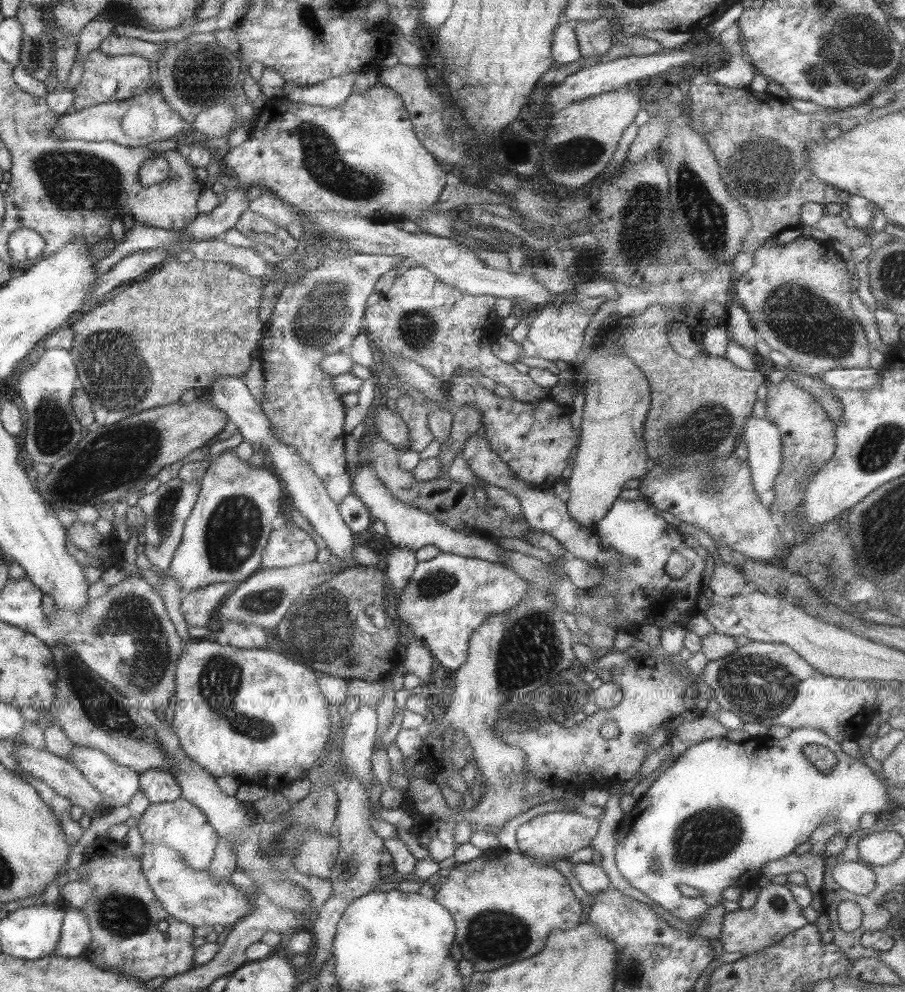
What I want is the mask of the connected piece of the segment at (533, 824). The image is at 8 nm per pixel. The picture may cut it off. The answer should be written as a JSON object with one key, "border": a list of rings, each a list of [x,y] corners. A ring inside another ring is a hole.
{"border":[[[553,811],[537,815],[516,828],[515,840],[518,852],[531,857],[535,861],[552,866],[553,860],[566,859],[568,854],[585,848],[589,840],[596,835],[597,819],[585,818],[577,811]],[[547,858],[547,860],[544,860]]]}

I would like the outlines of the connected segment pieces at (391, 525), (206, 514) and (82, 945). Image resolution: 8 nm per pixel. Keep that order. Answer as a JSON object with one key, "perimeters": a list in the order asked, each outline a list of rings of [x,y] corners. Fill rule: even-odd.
{"perimeters":[[[[361,462],[357,471],[355,471],[355,476],[351,480],[351,488],[354,495],[359,498],[367,509],[371,520],[383,522],[387,538],[394,546],[409,548],[409,550],[413,551],[423,546],[433,546],[441,553],[487,560],[499,565],[502,549],[494,540],[490,541],[481,538],[481,536],[469,536],[465,532],[457,532],[457,530],[449,528],[447,523],[441,524],[441,522],[437,522],[433,515],[399,502],[393,494],[389,494],[385,485],[379,482],[379,479],[371,471],[371,467],[365,462]]],[[[232,449],[223,451],[208,461],[205,474],[199,481],[200,490],[196,501],[185,519],[181,540],[170,562],[160,568],[160,576],[169,575],[179,583],[181,596],[213,583],[227,581],[238,584],[251,576],[255,570],[261,569],[261,557],[269,533],[289,520],[288,503],[283,494],[282,484],[276,475],[268,467],[250,468],[249,464],[238,459],[233,451]]],[[[67,908],[53,955],[63,958],[79,957],[91,942],[90,934],[85,915],[79,909]]]]}

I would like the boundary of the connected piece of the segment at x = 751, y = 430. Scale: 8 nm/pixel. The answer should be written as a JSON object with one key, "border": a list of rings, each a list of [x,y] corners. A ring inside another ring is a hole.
{"border":[[[750,415],[744,421],[738,439],[742,438],[747,450],[745,466],[749,469],[753,490],[759,496],[773,489],[783,462],[779,429],[767,416],[755,418]]]}

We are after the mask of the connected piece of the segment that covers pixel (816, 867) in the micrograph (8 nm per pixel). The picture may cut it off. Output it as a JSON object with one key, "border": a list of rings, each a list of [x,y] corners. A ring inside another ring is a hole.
{"border":[[[793,852],[777,860],[772,860],[761,867],[760,875],[779,876],[779,874],[789,874],[790,872],[800,872],[804,876],[805,886],[810,893],[815,896],[822,892],[823,868],[822,855],[813,855],[804,852],[800,855]]]}

